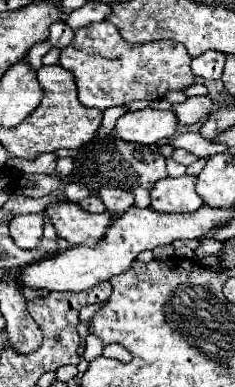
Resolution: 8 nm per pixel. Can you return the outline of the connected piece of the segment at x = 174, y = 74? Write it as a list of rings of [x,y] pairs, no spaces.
[[[104,20],[76,30],[74,40],[60,50],[60,66],[76,78],[78,100],[84,106],[106,110],[126,106],[132,100],[158,100],[168,90],[184,90],[194,84],[190,54],[182,44],[160,40],[148,44],[128,44],[118,28]]]

